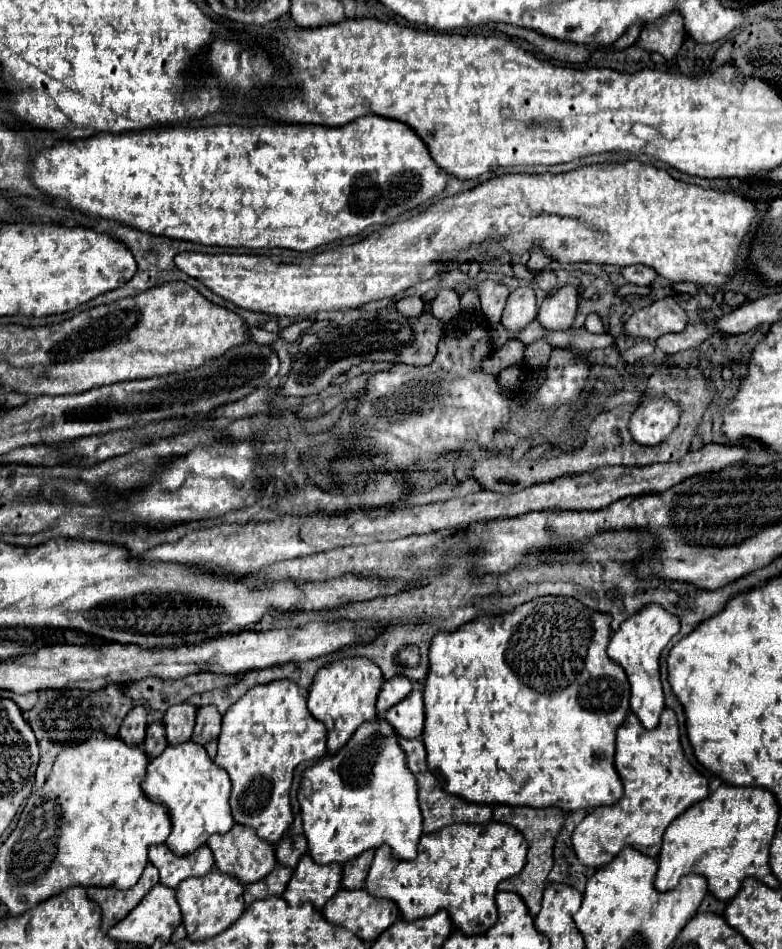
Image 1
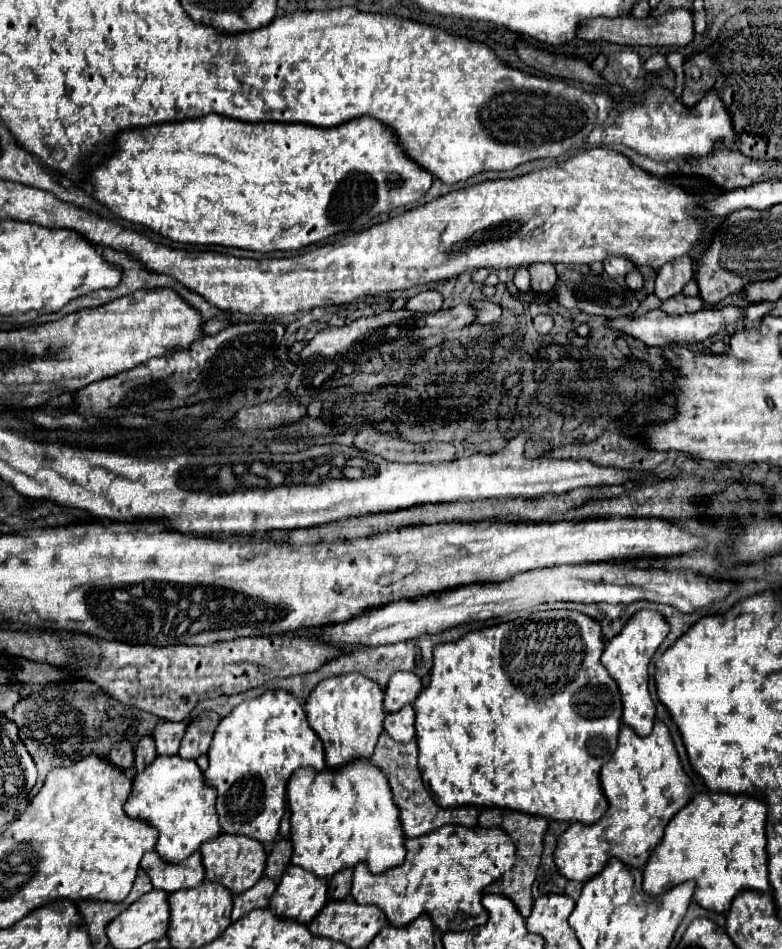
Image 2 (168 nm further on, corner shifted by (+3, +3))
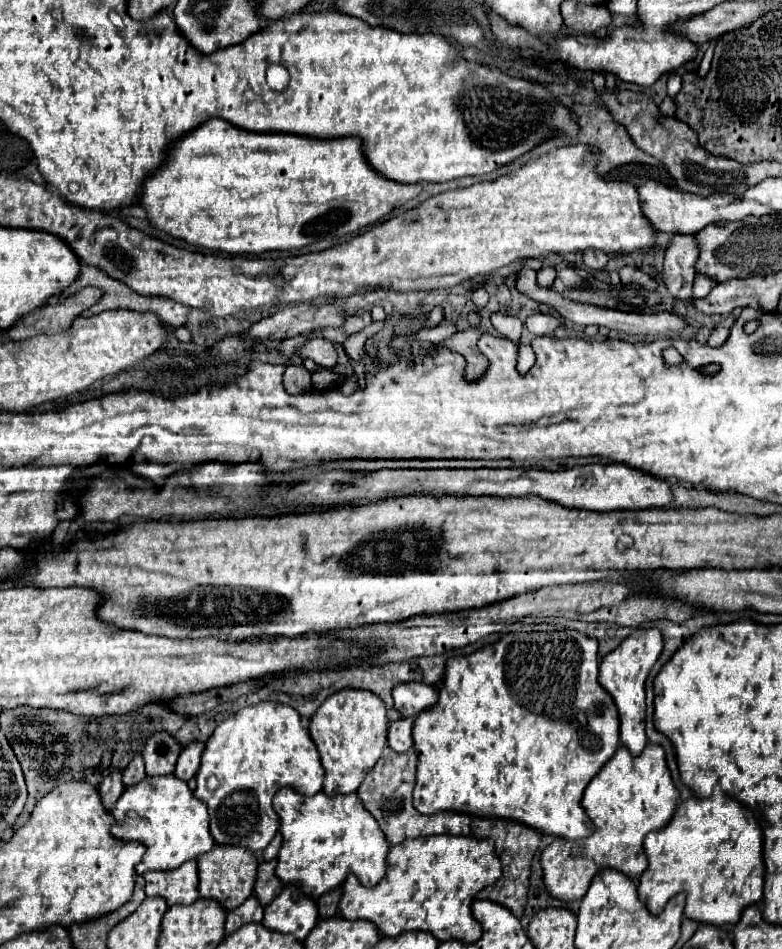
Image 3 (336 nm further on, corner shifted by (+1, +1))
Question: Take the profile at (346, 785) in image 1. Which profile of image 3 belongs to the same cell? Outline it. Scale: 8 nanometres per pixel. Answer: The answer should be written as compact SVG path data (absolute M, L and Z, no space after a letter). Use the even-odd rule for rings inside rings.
M281 788L273 798L273 810L279 816L279 832L283 836L275 874L285 886L297 886L307 898L315 900L341 886L347 874L355 874L367 888L385 876L387 840L357 794L325 796L319 792L315 796L301 796L293 788Z

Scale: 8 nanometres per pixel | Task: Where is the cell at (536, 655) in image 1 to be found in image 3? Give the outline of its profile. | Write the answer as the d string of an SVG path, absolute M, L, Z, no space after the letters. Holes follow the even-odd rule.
M561 630L561 632L515 632L505 634L499 642L485 646L469 656L455 656L447 662L445 682L439 692L439 702L421 712L415 718L413 724L413 740L415 740L415 752L419 756L417 762L417 782L413 790L413 806L421 814L435 814L435 812L459 812L459 814L471 814L481 818L511 818L519 824L525 824L537 832L567 838L567 840L579 840L593 834L595 826L587 818L585 810L581 808L581 796L585 786L591 782L591 778L601 770L601 766L615 754L619 746L619 718L617 718L617 706L613 698L607 694L607 690L601 688L597 682L599 678L599 652L597 652L597 640L587 638L581 632L575 630Z

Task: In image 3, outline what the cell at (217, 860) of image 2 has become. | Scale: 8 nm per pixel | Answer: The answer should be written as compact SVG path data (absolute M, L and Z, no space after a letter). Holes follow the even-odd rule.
M215 846L211 852L203 854L197 860L199 864L199 896L217 900L225 910L233 910L253 894L257 858L251 850L233 848L233 846Z

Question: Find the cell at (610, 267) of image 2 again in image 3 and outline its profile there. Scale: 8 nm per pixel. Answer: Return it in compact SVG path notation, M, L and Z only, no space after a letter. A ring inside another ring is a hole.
M583 250L581 256L583 256L583 262L593 270L601 270L609 260L609 256L605 252L599 252L599 250Z

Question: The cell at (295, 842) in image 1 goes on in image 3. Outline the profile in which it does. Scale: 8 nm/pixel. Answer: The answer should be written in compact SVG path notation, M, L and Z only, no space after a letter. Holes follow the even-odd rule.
M275 860L261 862L257 870L257 882L255 882L255 898L259 898L261 906L271 904L271 900L283 890L283 884L275 876Z

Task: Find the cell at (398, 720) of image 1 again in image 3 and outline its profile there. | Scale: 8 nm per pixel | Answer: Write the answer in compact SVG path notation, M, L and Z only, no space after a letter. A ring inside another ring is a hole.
M401 718L389 726L389 736L387 744L391 750L403 754L409 748L413 748L413 738L411 738L411 728L413 728L413 718Z

